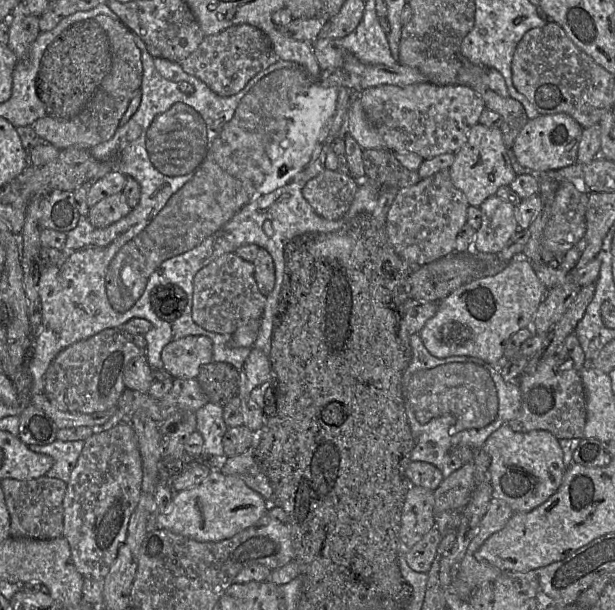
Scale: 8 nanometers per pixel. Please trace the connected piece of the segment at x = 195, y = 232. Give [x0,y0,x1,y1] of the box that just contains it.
[28,33,382,396]

